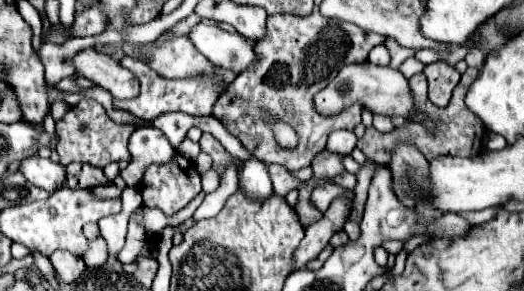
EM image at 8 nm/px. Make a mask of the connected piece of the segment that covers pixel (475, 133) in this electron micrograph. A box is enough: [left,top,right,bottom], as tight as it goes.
[407,67,485,161]

